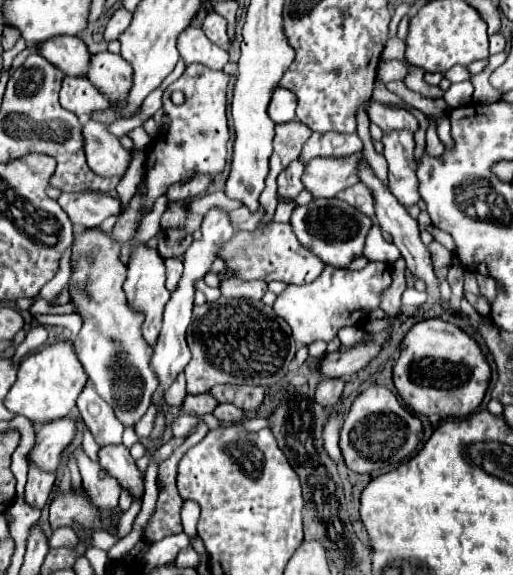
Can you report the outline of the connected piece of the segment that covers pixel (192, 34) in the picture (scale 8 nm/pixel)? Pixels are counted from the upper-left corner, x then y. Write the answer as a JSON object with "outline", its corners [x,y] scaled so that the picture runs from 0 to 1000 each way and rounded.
{"outline":[[[368,43],[349,61],[345,82],[361,113],[392,110],[392,113],[404,113],[407,120],[435,120],[439,110],[446,106],[442,89],[411,75],[388,43]]]}

